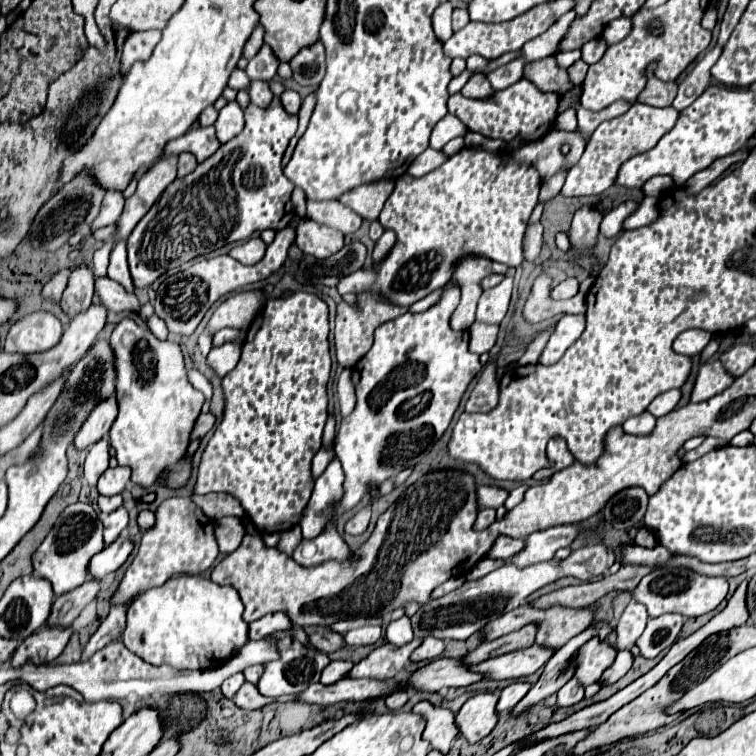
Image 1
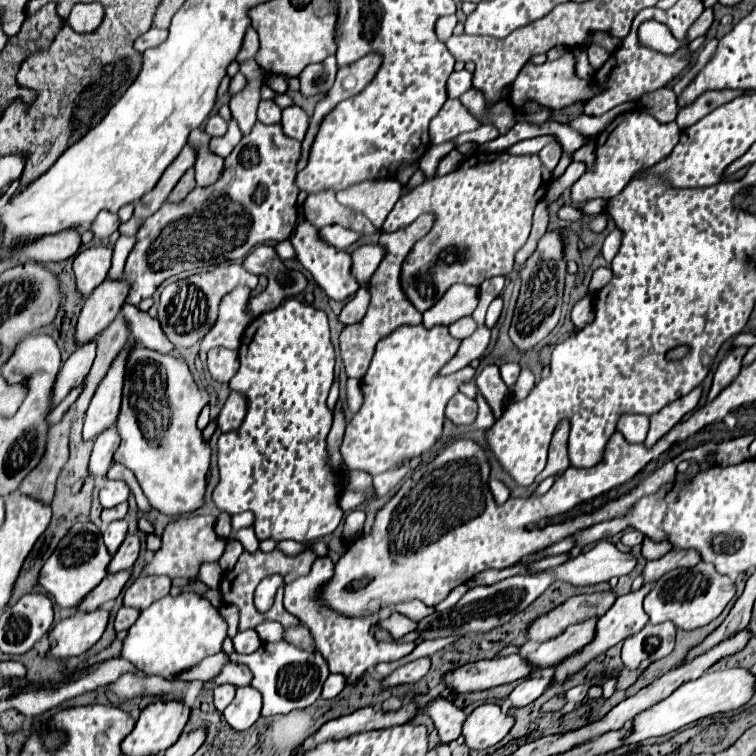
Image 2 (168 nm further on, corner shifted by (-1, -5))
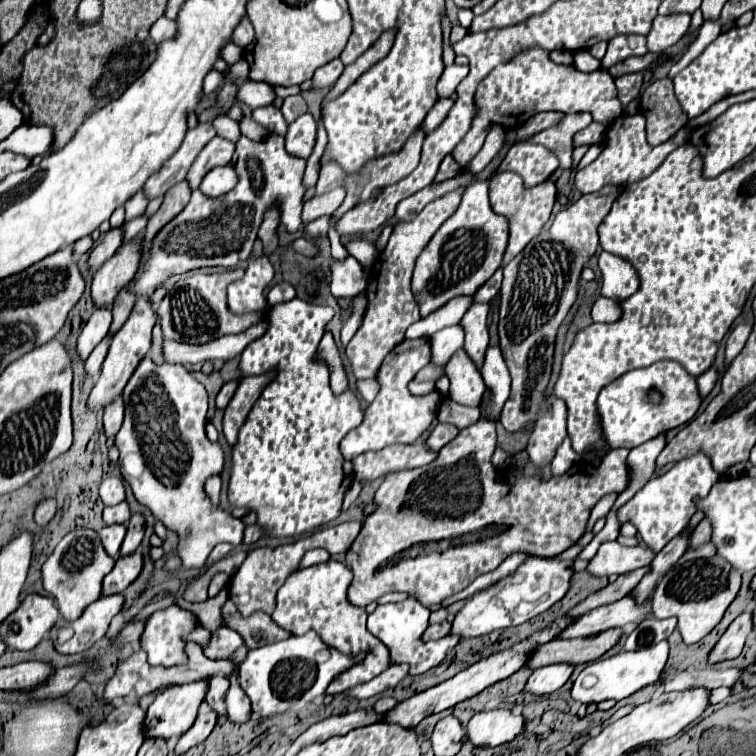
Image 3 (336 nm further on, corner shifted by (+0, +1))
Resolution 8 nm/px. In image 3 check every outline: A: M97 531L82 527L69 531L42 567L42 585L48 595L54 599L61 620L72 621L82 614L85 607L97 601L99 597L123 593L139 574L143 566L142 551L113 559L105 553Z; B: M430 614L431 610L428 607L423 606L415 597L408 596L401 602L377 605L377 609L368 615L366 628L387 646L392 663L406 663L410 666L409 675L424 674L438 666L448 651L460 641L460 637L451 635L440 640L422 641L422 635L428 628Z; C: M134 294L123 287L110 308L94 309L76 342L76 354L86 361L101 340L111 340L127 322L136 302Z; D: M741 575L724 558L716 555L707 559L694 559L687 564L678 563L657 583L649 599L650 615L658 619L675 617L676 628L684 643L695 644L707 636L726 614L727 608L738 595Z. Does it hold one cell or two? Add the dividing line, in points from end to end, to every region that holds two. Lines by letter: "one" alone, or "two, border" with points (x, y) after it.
A: two, border (116, 559), (113, 566), (101, 580), (102, 596)
B: one
C: two, border (110, 308), (111, 320), (105, 335), (107, 339)
D: one

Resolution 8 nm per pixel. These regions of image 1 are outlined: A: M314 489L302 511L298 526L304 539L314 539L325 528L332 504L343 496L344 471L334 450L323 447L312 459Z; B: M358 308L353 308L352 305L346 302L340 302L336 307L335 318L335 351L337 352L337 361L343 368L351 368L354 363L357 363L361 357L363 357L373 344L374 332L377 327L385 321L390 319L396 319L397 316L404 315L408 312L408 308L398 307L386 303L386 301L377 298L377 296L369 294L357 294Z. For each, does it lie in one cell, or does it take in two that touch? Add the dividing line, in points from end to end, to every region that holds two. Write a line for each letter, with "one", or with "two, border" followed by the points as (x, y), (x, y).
A: two, border (334, 454), (325, 467), (315, 480)
B: one

